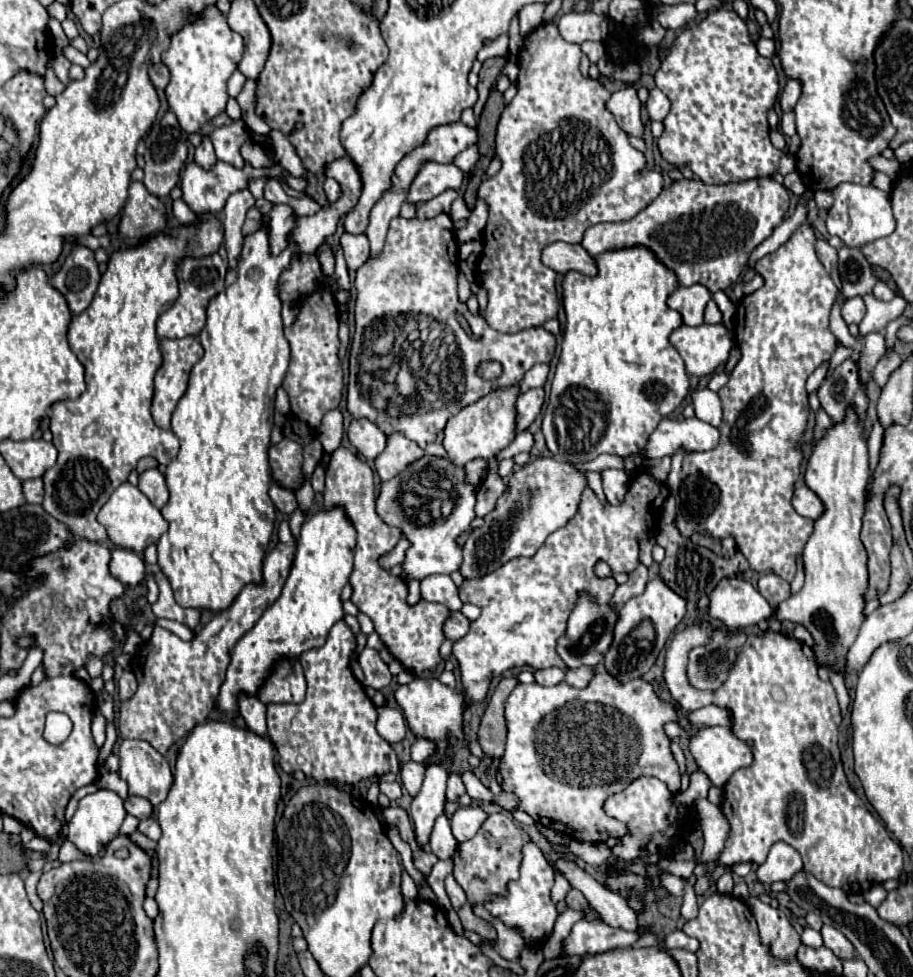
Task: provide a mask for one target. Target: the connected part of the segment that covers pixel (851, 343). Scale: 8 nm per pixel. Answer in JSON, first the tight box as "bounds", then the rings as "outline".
{"bounds":[831,295,861,361],"outline":[[[839,295],[839,297],[837,297],[837,301],[835,301],[833,309],[831,309],[831,333],[837,337],[837,341],[839,341],[839,343],[843,343],[843,345],[847,345],[847,347],[851,347],[851,349],[855,351],[855,353],[851,355],[851,359],[855,361],[855,359],[859,357],[861,341],[857,341],[857,339],[849,333],[847,323],[845,323],[845,321],[843,321],[843,317],[841,317],[841,303],[843,303],[843,295]]]}

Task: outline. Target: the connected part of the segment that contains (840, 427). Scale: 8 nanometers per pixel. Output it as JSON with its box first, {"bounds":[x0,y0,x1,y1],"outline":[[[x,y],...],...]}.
{"bounds":[779,407,871,671],"outline":[[[849,407],[843,421],[833,423],[825,437],[817,441],[813,447],[813,453],[805,467],[805,483],[807,487],[823,501],[825,511],[819,519],[815,519],[815,529],[803,549],[803,561],[805,561],[805,585],[803,589],[783,601],[779,605],[779,619],[787,619],[791,623],[803,623],[809,633],[815,639],[815,655],[817,661],[835,661],[835,669],[843,671],[845,665],[845,653],[847,647],[855,641],[855,635],[859,633],[859,627],[863,623],[863,607],[865,607],[865,589],[867,589],[867,553],[859,539],[861,529],[861,517],[863,517],[863,503],[865,503],[865,487],[871,477],[869,461],[867,461],[867,437],[865,437],[865,423],[859,419],[855,407]]]}

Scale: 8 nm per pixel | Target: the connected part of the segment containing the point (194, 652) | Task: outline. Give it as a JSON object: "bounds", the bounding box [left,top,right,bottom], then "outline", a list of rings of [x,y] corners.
{"bounds":[118,523,297,753],"outline":[[[289,523],[279,525],[279,541],[263,561],[265,583],[261,587],[245,587],[233,605],[217,613],[191,641],[183,641],[171,631],[155,625],[151,639],[143,643],[137,655],[133,673],[137,675],[139,689],[133,699],[120,705],[118,732],[122,739],[143,739],[151,743],[159,753],[167,753],[171,745],[181,741],[195,725],[205,723],[213,709],[219,687],[225,679],[227,665],[231,661],[231,649],[237,641],[259,621],[263,611],[271,607],[283,589],[283,583],[291,571],[297,539],[289,529]]]}

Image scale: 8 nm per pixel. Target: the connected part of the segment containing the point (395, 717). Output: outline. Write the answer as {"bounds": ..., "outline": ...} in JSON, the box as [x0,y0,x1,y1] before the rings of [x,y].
{"bounds":[377,705,405,743],"outline":[[[377,705],[377,731],[383,739],[389,743],[397,743],[405,737],[405,717],[399,709],[393,709],[389,705]]]}

